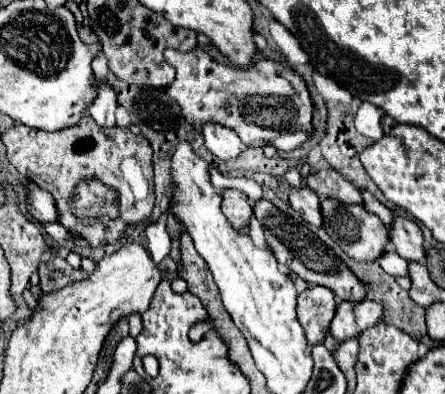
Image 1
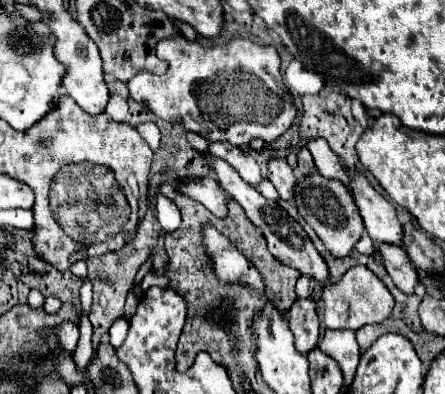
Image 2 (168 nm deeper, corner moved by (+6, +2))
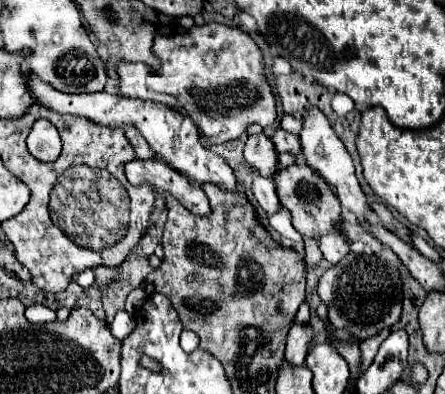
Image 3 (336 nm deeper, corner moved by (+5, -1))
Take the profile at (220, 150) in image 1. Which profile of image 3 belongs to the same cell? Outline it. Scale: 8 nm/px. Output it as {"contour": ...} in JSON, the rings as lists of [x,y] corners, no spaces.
{"contour":[[[256,177],[254,183],[252,183],[252,193],[254,193],[254,199],[256,199],[258,207],[264,209],[268,217],[278,213],[280,203],[278,203],[278,197],[276,197],[276,191],[274,191],[274,183],[270,179]]]}

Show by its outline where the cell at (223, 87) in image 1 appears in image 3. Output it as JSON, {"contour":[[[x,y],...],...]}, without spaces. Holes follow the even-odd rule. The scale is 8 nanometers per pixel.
{"contour":[[[176,23],[160,25],[152,51],[160,59],[158,71],[144,63],[118,63],[122,95],[152,99],[152,93],[164,93],[174,97],[178,107],[194,119],[206,143],[226,143],[240,137],[250,123],[268,127],[276,121],[276,97],[264,75],[262,51],[242,29],[222,23],[192,25],[190,29]],[[208,51],[216,55],[212,67],[204,63]]]}

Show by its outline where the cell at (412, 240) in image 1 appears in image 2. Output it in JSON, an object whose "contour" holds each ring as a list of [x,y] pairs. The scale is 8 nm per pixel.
{"contour":[[[351,174],[349,186],[359,212],[363,216],[365,232],[373,238],[375,244],[403,244],[403,226],[397,218],[395,206],[387,202],[379,192],[371,188],[365,176]]]}

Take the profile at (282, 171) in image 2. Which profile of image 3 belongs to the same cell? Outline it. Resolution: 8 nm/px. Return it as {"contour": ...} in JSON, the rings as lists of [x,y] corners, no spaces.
{"contour":[[[260,133],[260,135],[248,135],[248,139],[244,143],[244,159],[262,177],[270,177],[278,169],[276,151],[274,151],[270,139],[264,133]]]}

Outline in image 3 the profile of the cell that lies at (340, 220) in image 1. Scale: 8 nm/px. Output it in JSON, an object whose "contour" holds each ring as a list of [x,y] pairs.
{"contour":[[[294,163],[286,169],[278,169],[272,179],[274,179],[280,203],[290,211],[294,229],[300,231],[306,239],[306,263],[308,267],[312,267],[322,259],[322,253],[318,251],[318,245],[316,245],[316,237],[336,231],[336,223],[342,213],[340,203],[338,199],[334,199],[330,185],[320,175],[314,175],[314,171],[310,171],[310,167],[306,167],[304,163],[302,165]]]}

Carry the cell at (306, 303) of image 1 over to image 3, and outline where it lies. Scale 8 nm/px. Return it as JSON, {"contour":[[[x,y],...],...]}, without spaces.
{"contour":[[[296,325],[294,329],[290,329],[284,361],[288,365],[294,365],[294,367],[296,365],[304,365],[306,353],[310,349],[310,341],[312,341],[312,329],[310,329],[310,325]]]}

